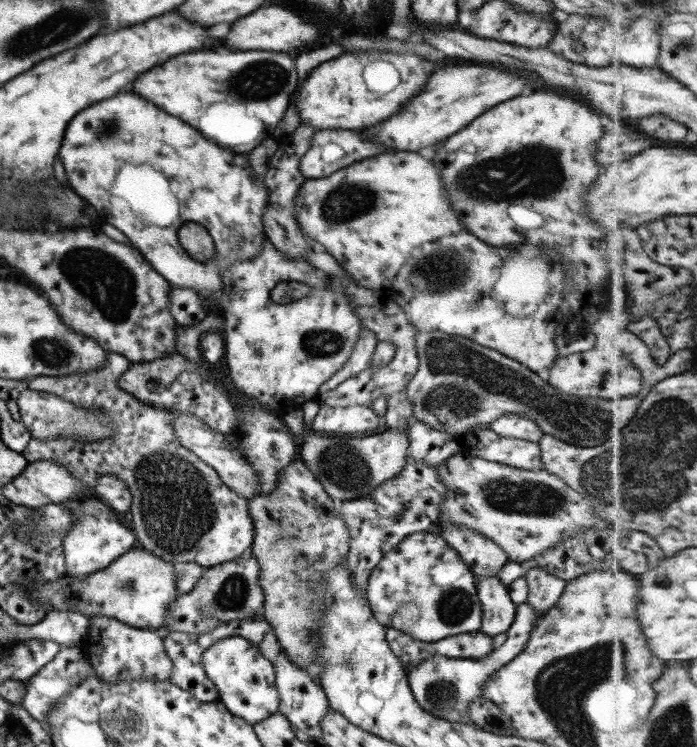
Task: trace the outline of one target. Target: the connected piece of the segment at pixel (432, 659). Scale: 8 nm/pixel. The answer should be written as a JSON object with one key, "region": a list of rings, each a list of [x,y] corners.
{"region":[[[526,602],[517,605],[515,610],[513,622],[505,632],[506,639],[487,656],[475,660],[431,655],[406,670],[409,690],[425,712],[449,722],[471,722],[468,715],[469,703],[482,696],[484,682],[491,674],[519,654],[529,638],[533,622],[539,616]]]}

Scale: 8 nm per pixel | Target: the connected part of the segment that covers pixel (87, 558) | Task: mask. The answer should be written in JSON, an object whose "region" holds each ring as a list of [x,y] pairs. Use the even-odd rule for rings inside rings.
{"region":[[[87,494],[62,503],[74,514],[72,527],[62,536],[62,552],[67,576],[81,578],[86,574],[96,573],[113,562],[118,556],[135,548],[131,529],[123,527],[115,518],[115,512],[97,496]]]}

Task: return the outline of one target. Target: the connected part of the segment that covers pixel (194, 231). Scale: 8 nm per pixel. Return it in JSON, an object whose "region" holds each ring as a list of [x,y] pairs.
{"region":[[[184,223],[176,230],[176,237],[183,250],[196,261],[210,261],[216,255],[210,234],[200,224]]]}

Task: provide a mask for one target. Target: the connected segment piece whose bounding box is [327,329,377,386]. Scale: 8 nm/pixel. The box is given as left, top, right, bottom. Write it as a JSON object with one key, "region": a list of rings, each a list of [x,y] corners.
{"region":[[[361,330],[359,338],[354,342],[349,358],[341,365],[339,370],[335,371],[335,374],[329,377],[329,380],[327,379],[327,384],[337,386],[347,378],[351,378],[362,370],[370,368],[370,358],[376,344],[377,338],[373,333],[369,330]]]}

